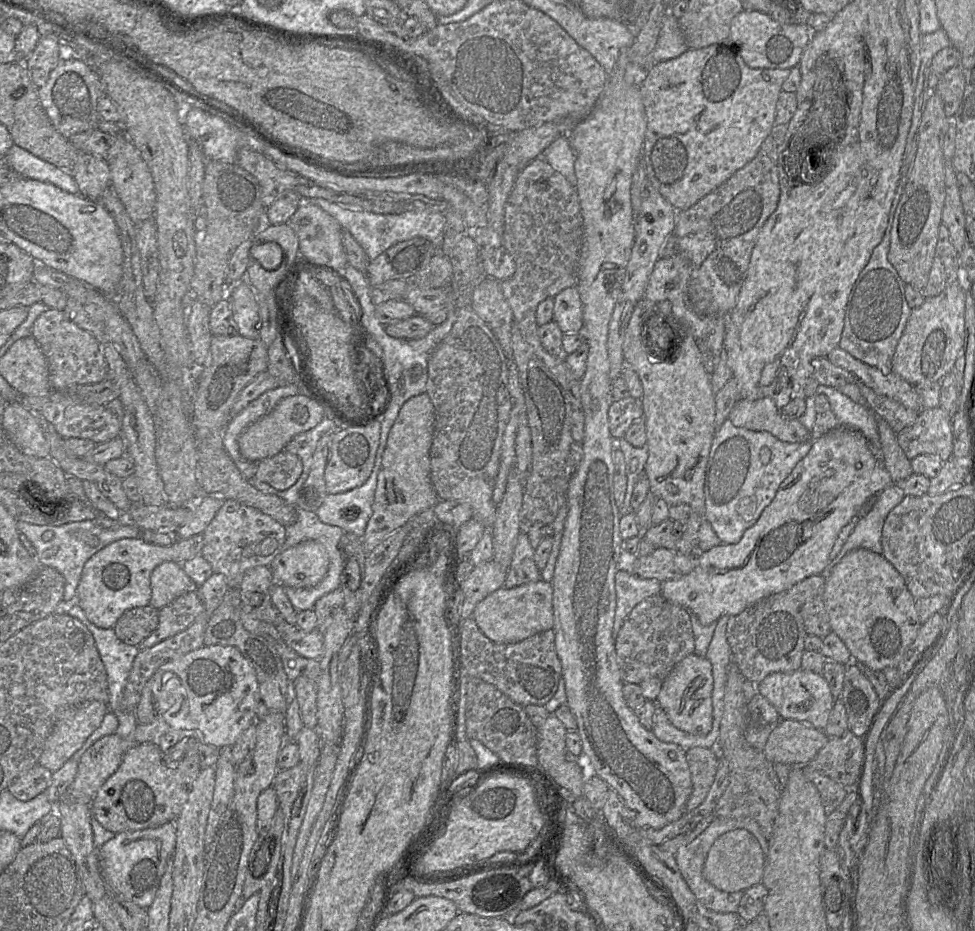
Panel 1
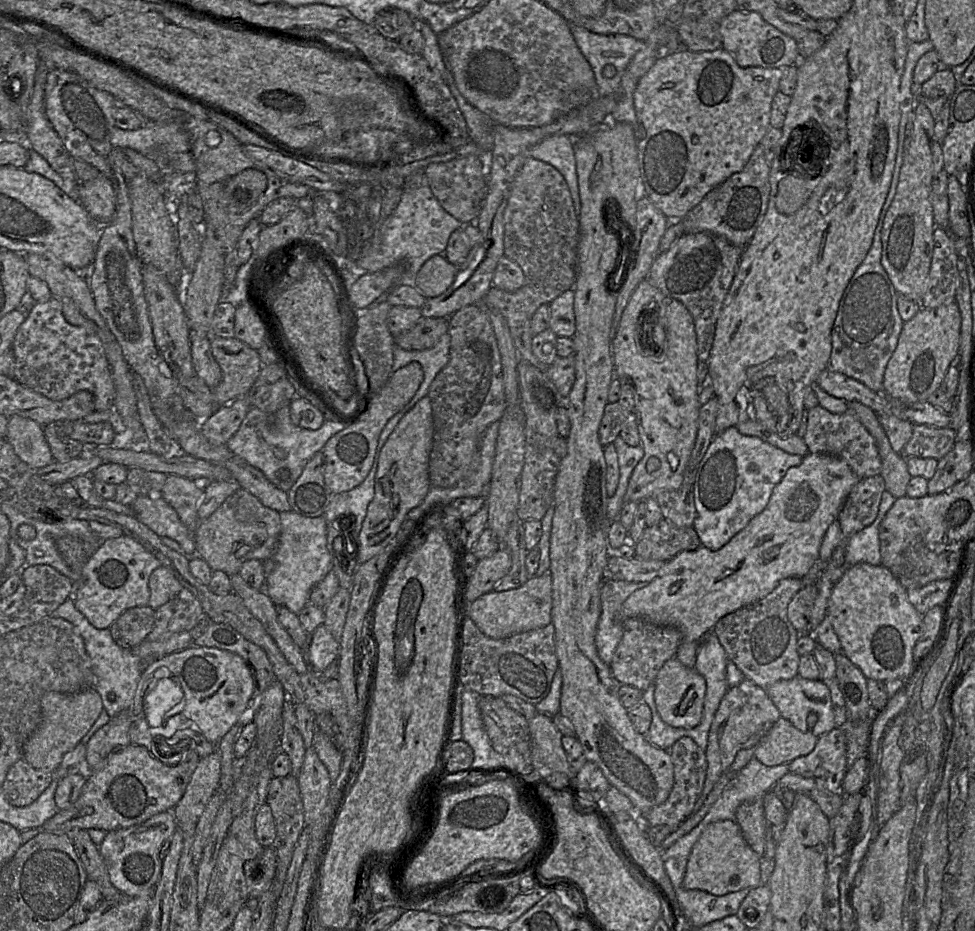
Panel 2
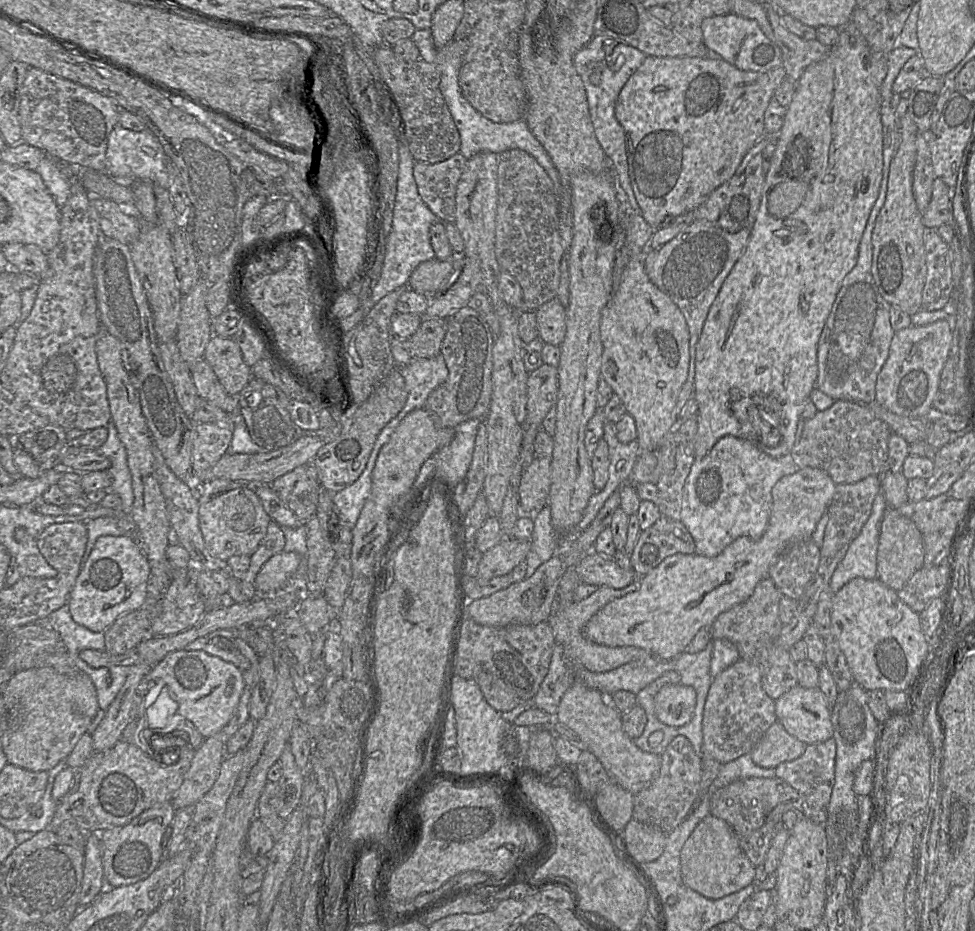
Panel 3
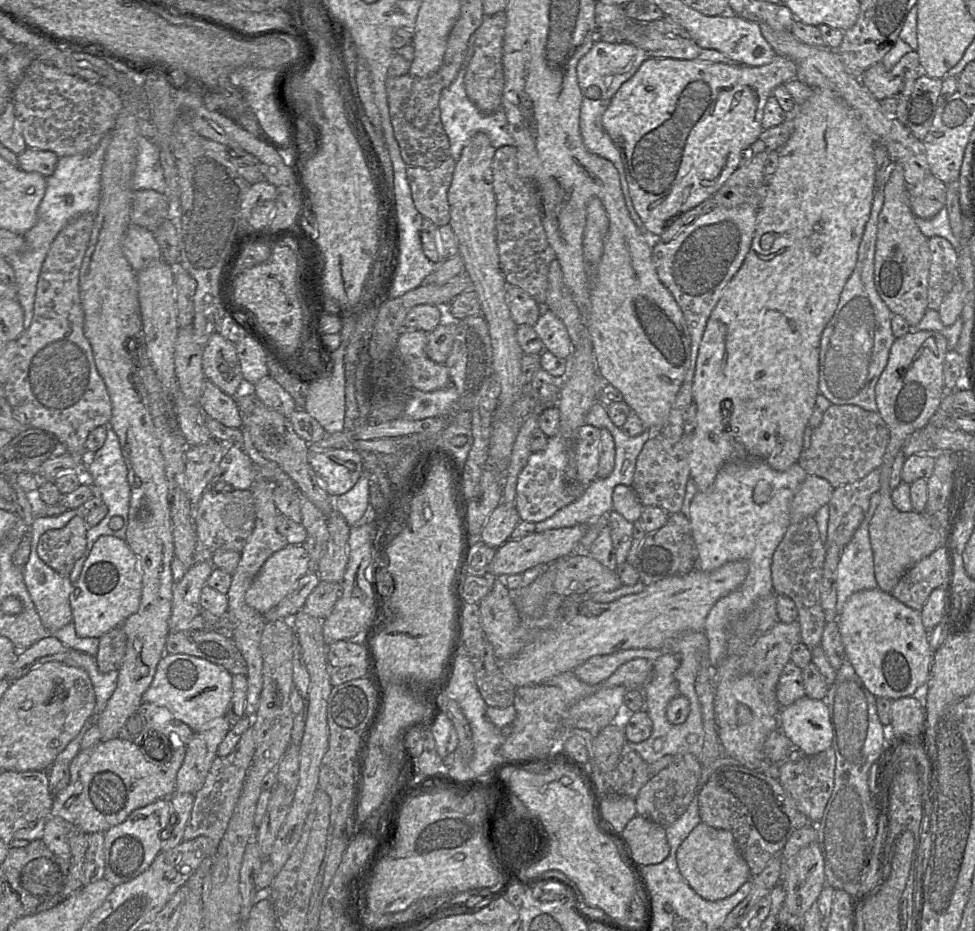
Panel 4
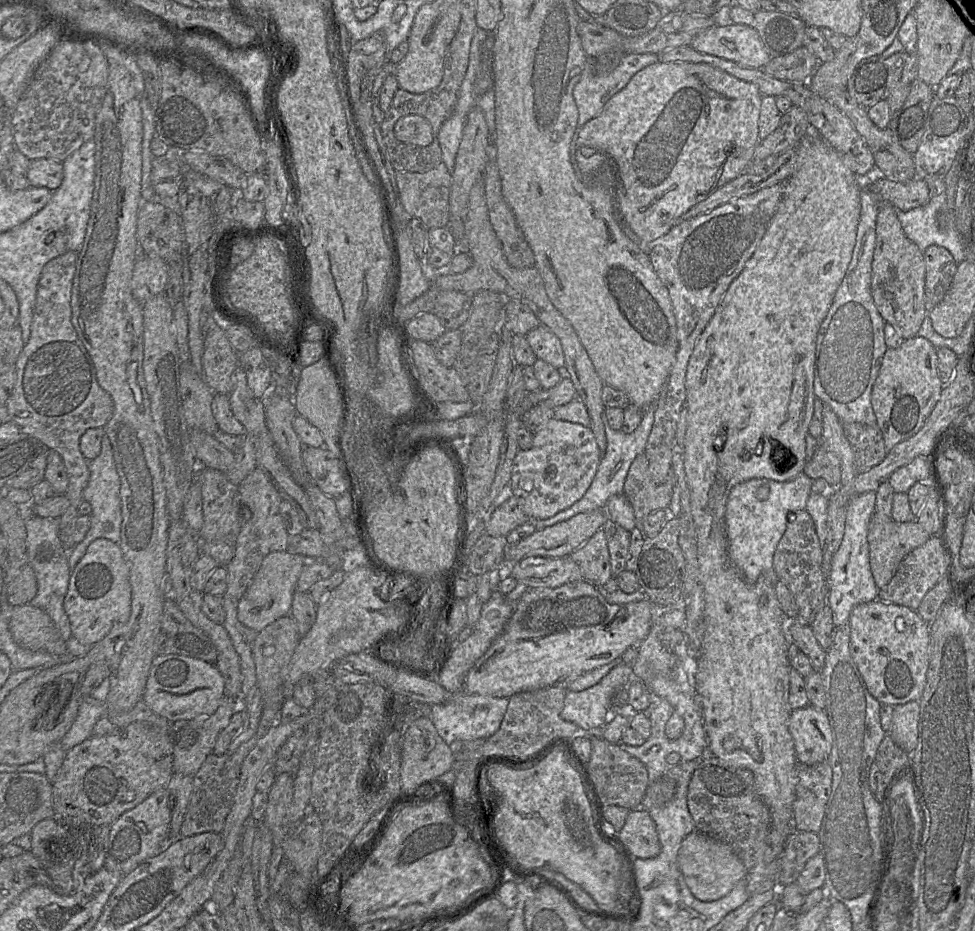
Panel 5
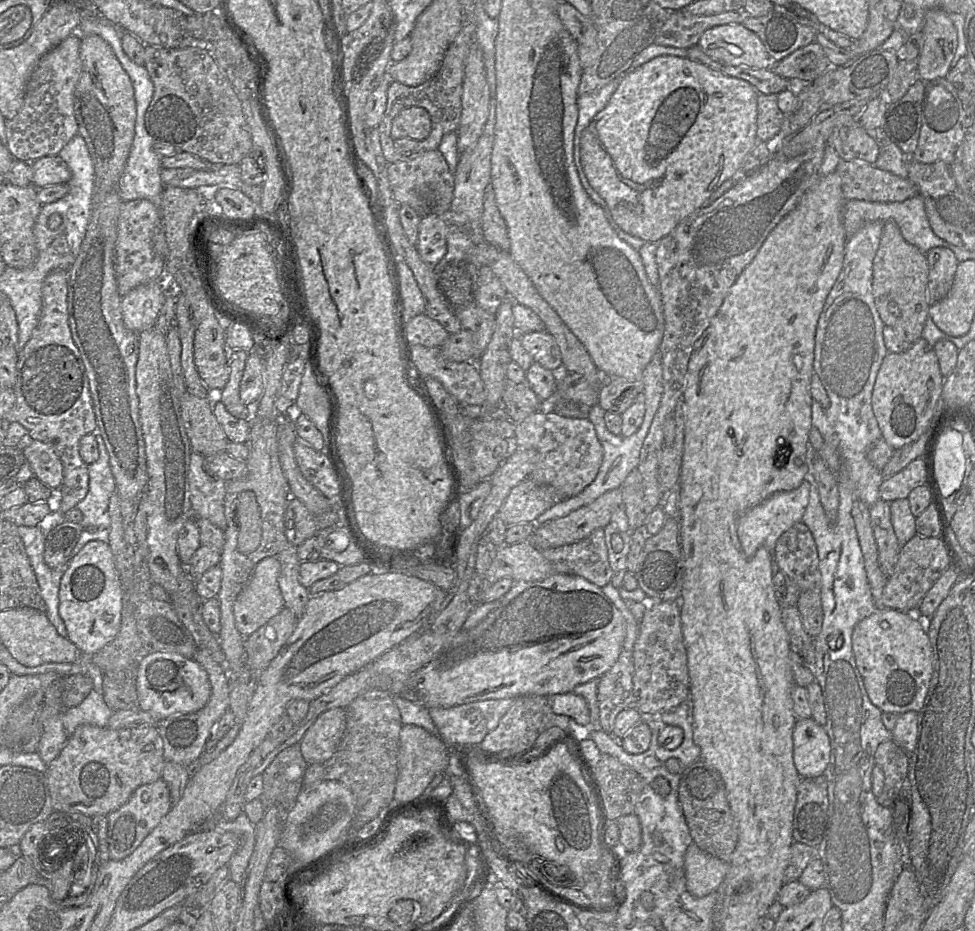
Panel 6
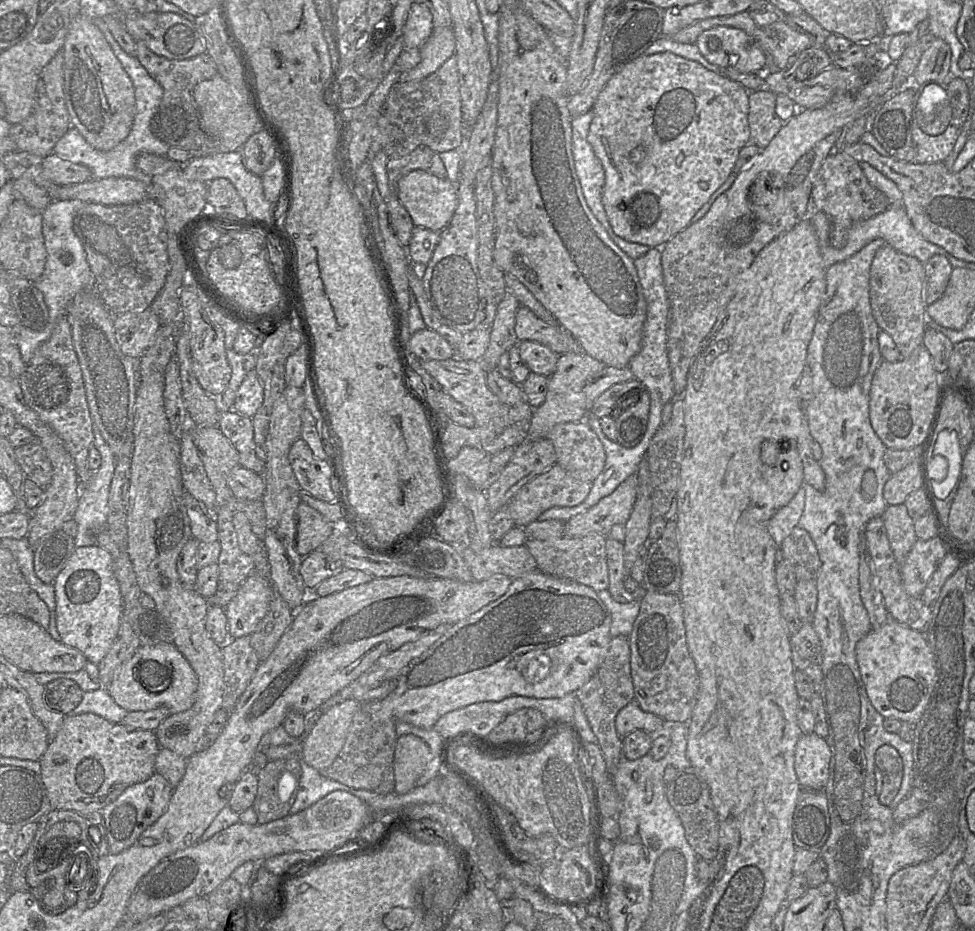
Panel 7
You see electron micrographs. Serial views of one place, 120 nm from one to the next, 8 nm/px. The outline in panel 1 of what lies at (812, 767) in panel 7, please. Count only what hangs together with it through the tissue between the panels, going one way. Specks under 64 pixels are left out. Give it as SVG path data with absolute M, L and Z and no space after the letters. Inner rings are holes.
M799 668L791 672L774 672L756 684L757 692L777 710L781 719L792 719L824 730L834 700L828 682L821 673Z

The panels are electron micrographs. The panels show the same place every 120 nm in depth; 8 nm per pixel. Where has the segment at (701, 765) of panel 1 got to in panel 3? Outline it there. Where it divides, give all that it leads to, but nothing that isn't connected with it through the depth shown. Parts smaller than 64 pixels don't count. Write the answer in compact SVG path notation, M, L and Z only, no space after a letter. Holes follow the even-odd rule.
M682 735L675 737L661 755L660 772L651 784L633 797L633 819L656 826L665 833L673 831L694 809L701 782L701 755L697 754L690 741Z

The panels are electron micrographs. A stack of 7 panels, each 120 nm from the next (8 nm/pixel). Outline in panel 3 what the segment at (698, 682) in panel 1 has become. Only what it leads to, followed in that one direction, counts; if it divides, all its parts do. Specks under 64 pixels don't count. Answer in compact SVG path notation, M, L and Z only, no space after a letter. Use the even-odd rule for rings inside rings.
M681 683L666 684L655 696L655 713L662 723L679 727L691 720L695 704L693 687Z

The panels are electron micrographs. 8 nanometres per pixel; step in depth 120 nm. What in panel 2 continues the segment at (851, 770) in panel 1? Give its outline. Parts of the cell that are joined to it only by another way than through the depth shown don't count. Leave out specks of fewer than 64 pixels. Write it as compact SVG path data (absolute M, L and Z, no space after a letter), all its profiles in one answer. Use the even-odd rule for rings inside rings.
M835 727L823 734L812 752L787 765L789 772L813 779L820 789L844 794L842 782L848 770L844 730Z

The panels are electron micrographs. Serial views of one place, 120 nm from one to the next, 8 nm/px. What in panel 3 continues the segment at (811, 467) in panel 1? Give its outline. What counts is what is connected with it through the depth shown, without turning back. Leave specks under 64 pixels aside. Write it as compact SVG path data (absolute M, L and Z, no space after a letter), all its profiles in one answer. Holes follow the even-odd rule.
M811 467L798 469L781 478L772 489L772 508L768 525L759 540L740 536L715 557L677 553L665 558L657 567L639 577L639 588L607 603L583 627L587 640L610 647L634 646L660 660L671 660L682 654L698 631L710 627L724 611L746 601L756 585L768 577L771 565L791 543L811 538L821 517L827 512L836 484L823 470Z

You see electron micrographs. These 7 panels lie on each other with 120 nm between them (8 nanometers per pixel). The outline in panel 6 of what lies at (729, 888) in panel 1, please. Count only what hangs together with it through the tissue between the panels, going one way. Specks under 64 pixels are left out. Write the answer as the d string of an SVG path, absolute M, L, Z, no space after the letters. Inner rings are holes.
M692 842L684 856L686 888L696 897L703 898L716 892L729 871L729 862L702 851Z

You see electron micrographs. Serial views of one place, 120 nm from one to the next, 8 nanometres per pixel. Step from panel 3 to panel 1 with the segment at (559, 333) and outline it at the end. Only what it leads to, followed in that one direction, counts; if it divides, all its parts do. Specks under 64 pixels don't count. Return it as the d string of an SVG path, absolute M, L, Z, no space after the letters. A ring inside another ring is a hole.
M577 287L565 288L553 299L553 321L563 334L579 333L583 326L583 305Z

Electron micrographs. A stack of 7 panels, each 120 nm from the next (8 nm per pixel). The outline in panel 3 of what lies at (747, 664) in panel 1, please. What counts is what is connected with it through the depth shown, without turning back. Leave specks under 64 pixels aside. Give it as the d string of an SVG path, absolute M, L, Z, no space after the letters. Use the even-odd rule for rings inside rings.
M766 577L756 585L753 594L746 601L722 612L709 627L712 640L726 639L736 646L739 658L757 662L761 671L762 687L773 700L778 699L785 692L798 685L796 662L791 658L789 649L779 645L779 636L783 627L779 618L779 601L781 598L782 594L773 580Z

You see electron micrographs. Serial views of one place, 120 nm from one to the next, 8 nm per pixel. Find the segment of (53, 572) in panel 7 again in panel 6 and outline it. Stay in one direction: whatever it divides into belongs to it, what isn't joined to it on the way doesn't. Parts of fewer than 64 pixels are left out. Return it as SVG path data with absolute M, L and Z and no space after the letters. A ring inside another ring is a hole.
M64 520L46 534L44 561L48 567L61 569L68 564L81 532L81 524Z

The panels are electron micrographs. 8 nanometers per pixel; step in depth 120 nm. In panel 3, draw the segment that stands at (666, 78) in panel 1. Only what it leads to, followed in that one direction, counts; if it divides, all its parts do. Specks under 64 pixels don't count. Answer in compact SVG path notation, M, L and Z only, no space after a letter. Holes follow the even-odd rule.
M709 53L704 57L647 56L645 58L621 89L615 104L615 117L626 136L630 184L641 215L652 228L658 229L676 216L695 210L716 188L734 175L748 150L766 134L764 112L774 91L785 78L786 72L782 65L764 72L744 71Z

